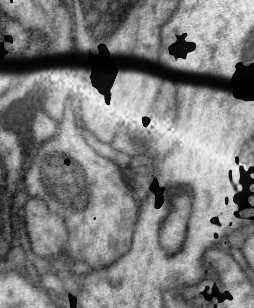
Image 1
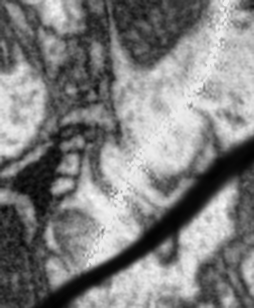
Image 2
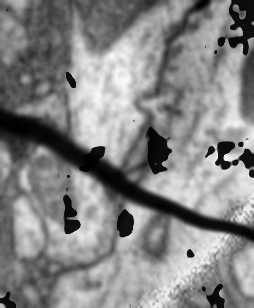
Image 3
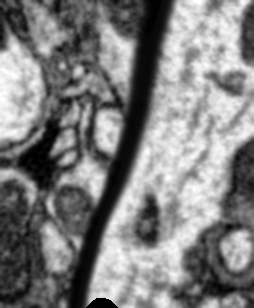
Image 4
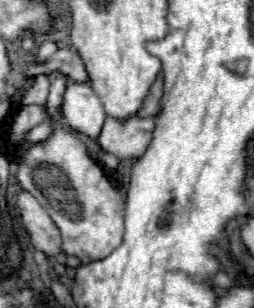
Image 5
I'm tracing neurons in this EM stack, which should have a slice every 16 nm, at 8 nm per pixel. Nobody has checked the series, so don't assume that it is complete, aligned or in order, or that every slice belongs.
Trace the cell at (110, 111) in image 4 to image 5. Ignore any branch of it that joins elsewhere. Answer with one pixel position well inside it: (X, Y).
(84, 112)

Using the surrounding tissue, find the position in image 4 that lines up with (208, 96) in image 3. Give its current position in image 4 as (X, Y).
(198, 40)

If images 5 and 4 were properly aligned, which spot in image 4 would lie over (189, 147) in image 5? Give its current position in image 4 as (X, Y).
(173, 153)

